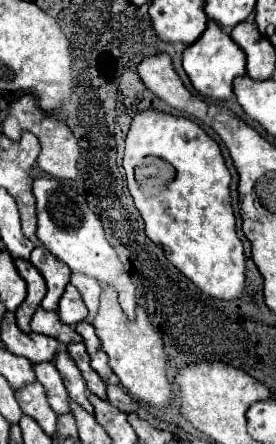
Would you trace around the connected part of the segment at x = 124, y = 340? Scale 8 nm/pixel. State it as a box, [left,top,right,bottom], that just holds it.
[94,288,174,408]

